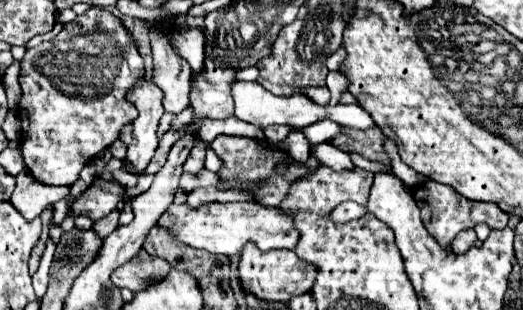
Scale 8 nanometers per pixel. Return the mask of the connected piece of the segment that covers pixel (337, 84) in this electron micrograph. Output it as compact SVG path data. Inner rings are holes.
M331 72L327 76L327 88L331 90L331 104L337 104L341 92L347 90L347 78L341 72Z

